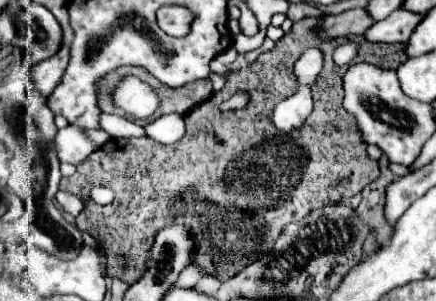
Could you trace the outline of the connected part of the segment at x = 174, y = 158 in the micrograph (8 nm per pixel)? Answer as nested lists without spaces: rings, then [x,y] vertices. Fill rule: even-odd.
[[[315,16],[295,22],[293,30],[289,34],[285,34],[281,40],[277,40],[273,50],[261,54],[257,58],[257,62],[253,62],[251,66],[247,66],[243,70],[229,72],[225,88],[221,90],[221,94],[211,92],[209,80],[193,82],[191,86],[183,86],[183,88],[169,88],[169,86],[159,84],[157,78],[147,74],[147,70],[135,68],[135,66],[123,66],[123,68],[105,75],[97,82],[99,108],[107,114],[130,118],[122,109],[114,106],[111,99],[113,89],[122,79],[121,76],[137,76],[139,80],[149,82],[149,86],[155,88],[155,94],[159,96],[160,102],[160,106],[154,114],[156,118],[171,113],[184,115],[191,110],[187,116],[183,116],[187,132],[179,142],[159,144],[159,146],[123,146],[123,140],[109,140],[95,154],[91,154],[91,158],[87,158],[87,162],[79,164],[77,172],[71,178],[61,180],[63,190],[87,198],[85,210],[77,216],[75,222],[81,230],[89,232],[91,236],[95,236],[105,246],[107,272],[111,276],[117,276],[123,282],[133,284],[139,278],[139,274],[143,272],[143,264],[149,256],[149,248],[151,248],[155,232],[161,230],[163,226],[169,226],[169,218],[163,220],[163,218],[159,218],[159,214],[179,214],[179,218],[171,224],[181,222],[181,224],[191,226],[191,230],[195,234],[195,242],[197,242],[195,264],[203,266],[207,270],[207,274],[217,276],[219,280],[227,280],[227,278],[235,276],[239,270],[243,270],[245,266],[249,266],[251,262],[259,260],[263,254],[267,254],[267,250],[271,250],[271,246],[277,242],[283,226],[307,216],[307,212],[311,212],[315,206],[323,204],[325,200],[331,200],[329,194],[327,194],[331,180],[349,178],[351,182],[347,186],[337,184],[337,190],[339,190],[337,194],[345,194],[347,188],[351,188],[351,196],[355,196],[369,182],[373,182],[379,176],[379,162],[367,156],[367,150],[365,150],[361,132],[357,128],[355,116],[349,114],[347,110],[343,112],[343,74],[347,72],[347,66],[337,66],[333,62],[331,54],[339,44],[357,42],[357,44],[361,44],[361,50],[355,58],[357,64],[367,62],[367,64],[373,64],[373,66],[379,66],[379,68],[397,70],[403,62],[409,60],[409,56],[405,54],[405,44],[375,44],[375,42],[365,40],[365,36],[355,36],[355,34],[341,36],[337,40],[335,38],[333,40],[321,40],[317,36],[319,28],[321,28],[321,18],[315,18]],[[307,48],[321,48],[323,54],[325,54],[323,72],[319,74],[317,82],[313,84],[313,112],[307,116],[303,126],[299,126],[297,130],[293,130],[289,134],[283,134],[275,128],[275,124],[271,120],[273,108],[275,108],[275,102],[281,102],[281,100],[295,94],[297,78],[293,74],[293,64],[297,62],[297,58]],[[239,90],[245,90],[249,94],[255,92],[255,94],[251,94],[249,108],[239,110],[239,112],[221,112],[219,104],[229,100]],[[215,146],[227,146],[227,150],[219,150],[219,154],[215,154],[217,152]],[[95,184],[111,188],[115,192],[115,198],[113,198],[111,204],[99,206],[87,196]],[[125,258],[127,258],[129,270],[125,270]]]

